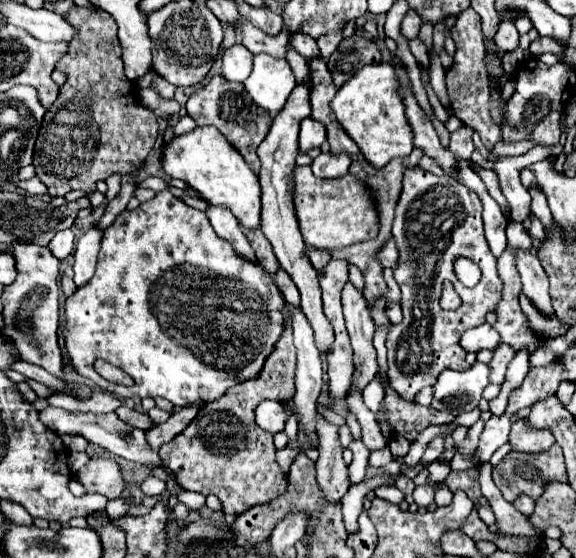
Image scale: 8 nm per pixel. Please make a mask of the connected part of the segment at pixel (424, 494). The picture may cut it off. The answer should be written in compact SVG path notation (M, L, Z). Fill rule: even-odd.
M417 486L413 492L413 498L419 508L427 508L433 502L433 494L435 494L433 486Z

